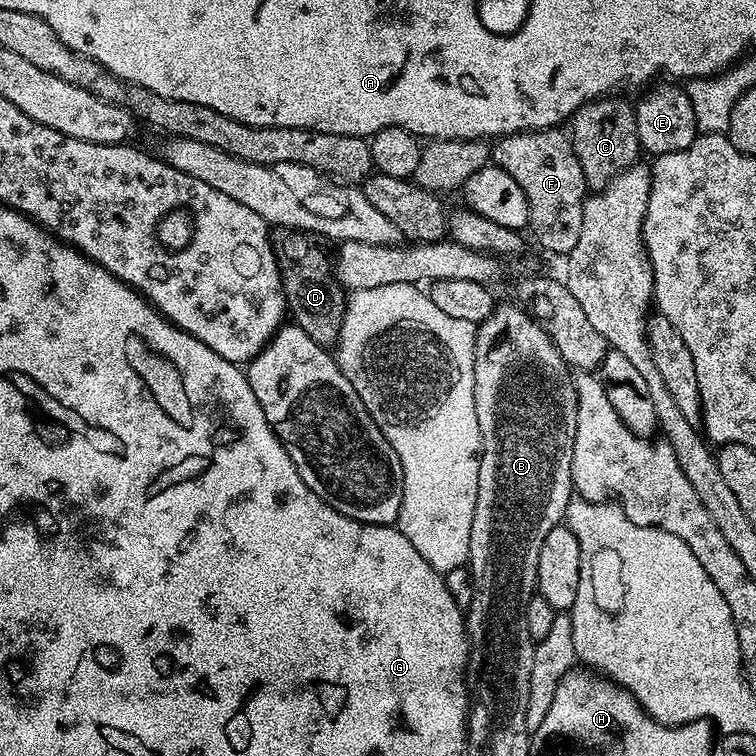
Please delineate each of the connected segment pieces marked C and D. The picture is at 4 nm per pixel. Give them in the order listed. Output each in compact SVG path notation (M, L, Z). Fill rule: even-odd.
M609 94L591 104L583 104L570 121L574 154L578 154L578 166L582 166L585 185L592 190L605 188L613 178L625 172L631 164L637 163L642 156L636 109L618 97Z
M276 226L270 235L291 319L314 342L323 348L333 349L340 339L346 307L346 290L336 278L334 242L330 237L308 232L305 228Z

